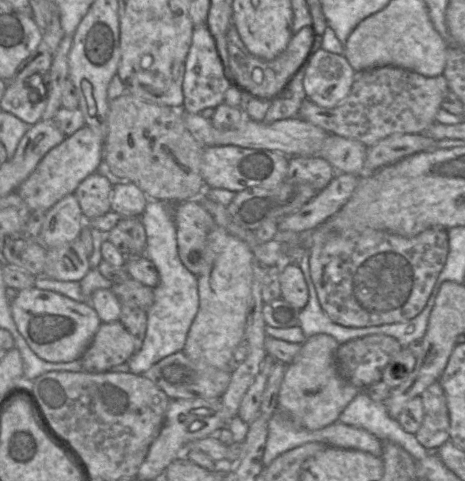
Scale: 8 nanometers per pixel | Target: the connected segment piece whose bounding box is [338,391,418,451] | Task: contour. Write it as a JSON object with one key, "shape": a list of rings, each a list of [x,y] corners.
{"shape":[[[365,391],[357,395],[343,410],[338,422],[362,428],[381,442],[392,442],[407,451],[407,445],[418,441],[414,434],[403,430],[398,420],[389,416],[384,404],[373,401]]]}

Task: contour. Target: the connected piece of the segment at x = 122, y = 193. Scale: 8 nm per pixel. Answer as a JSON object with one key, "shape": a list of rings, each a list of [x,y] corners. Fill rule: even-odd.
{"shape":[[[118,182],[114,186],[111,211],[126,217],[141,217],[149,198],[132,182]]]}

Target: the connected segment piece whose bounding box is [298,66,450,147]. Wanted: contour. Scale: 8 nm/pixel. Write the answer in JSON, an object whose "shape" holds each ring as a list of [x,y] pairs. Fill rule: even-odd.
{"shape":[[[397,67],[357,71],[350,94],[334,108],[324,108],[305,98],[298,116],[329,134],[361,142],[366,147],[395,133],[416,134],[435,122],[441,103],[449,92],[444,75],[425,77]]]}

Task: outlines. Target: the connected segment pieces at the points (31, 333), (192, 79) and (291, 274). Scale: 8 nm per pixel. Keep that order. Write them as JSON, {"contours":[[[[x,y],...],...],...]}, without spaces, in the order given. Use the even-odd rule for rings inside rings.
{"contours":[[[[35,287],[19,291],[10,303],[10,309],[16,328],[30,349],[39,358],[50,363],[72,362],[80,359],[102,324],[96,311],[91,307],[90,299],[86,303],[79,303],[64,295]]],[[[207,25],[194,26],[192,43],[185,62],[185,74],[182,86],[184,94],[183,110],[185,113],[199,114],[206,108],[218,107],[220,104],[223,104],[225,92],[231,85],[236,85],[236,83],[231,83],[225,77],[223,64],[217,52],[215,40],[208,30]]],[[[284,264],[280,273],[281,299],[296,310],[308,303],[309,292],[302,271],[296,264]]]]}

